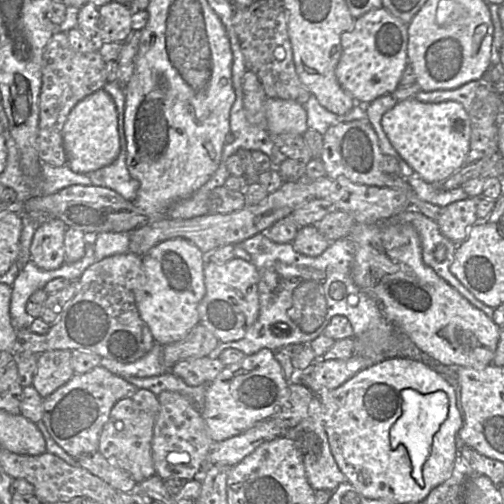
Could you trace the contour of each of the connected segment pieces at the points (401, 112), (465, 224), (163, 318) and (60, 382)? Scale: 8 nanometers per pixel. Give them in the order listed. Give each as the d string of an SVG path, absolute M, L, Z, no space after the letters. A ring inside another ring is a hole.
M398 101L381 119L384 132L403 160L427 183L441 184L464 166L470 149L471 122L457 101Z
M468 197L441 209L436 222L446 238L456 244L465 240L470 227L479 221L476 215L477 199Z
M176 238L153 247L143 258L141 286L136 305L156 343L167 345L185 338L200 323L199 305L206 294L204 255L191 242Z
M71 350L46 351L37 356L33 387L45 398L66 384L74 374Z

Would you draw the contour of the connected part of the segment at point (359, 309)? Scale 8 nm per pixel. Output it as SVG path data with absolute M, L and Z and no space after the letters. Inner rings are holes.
M264 233L256 234L234 246L251 256L252 264L259 273L259 315L242 339L220 342L208 357L218 358L224 350L230 348L249 356L264 348L277 351L289 344L308 345L323 334L334 316L346 317L352 325L354 335L360 335L373 321L379 321L382 317L377 303L352 280L355 247L349 238L331 242L317 257L296 252L292 243L275 243ZM336 281L345 285L345 296L340 300L334 300L329 295L329 287Z

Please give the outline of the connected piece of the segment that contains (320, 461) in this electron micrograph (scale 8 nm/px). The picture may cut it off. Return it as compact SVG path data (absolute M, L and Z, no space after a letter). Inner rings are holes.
M317 397L310 403L308 416L283 436L293 439L300 448L308 481L315 491L332 492L347 481L331 453L323 422L323 405Z

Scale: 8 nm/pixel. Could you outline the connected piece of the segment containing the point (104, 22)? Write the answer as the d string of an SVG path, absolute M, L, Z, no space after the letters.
M111 1L98 8L98 43L123 43L134 32L131 28L129 7Z

